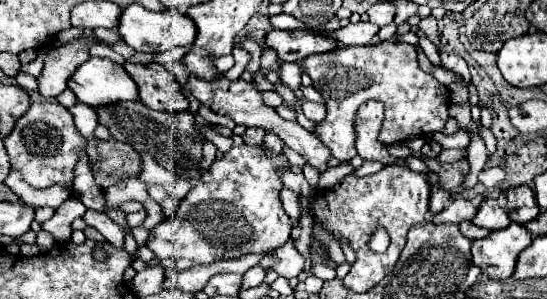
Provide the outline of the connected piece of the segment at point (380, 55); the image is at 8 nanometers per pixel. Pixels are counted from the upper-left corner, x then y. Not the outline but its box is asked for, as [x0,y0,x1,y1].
[301,41,449,162]

